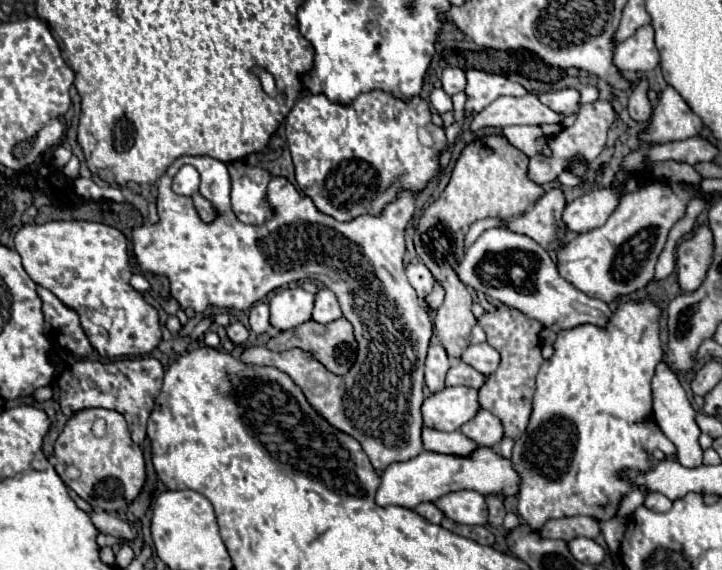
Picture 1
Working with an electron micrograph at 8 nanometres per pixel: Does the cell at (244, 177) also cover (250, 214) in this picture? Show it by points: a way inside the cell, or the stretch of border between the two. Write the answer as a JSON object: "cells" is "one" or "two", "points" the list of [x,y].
{"cells":"one","points":[[245,196]]}

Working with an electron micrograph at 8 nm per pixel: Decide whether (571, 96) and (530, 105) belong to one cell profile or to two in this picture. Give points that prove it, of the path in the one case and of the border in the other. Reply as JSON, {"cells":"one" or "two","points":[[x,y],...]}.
{"cells":"two","points":[[538,96],[539,100],[551,108],[551,110],[562,112],[566,116],[566,120],[563,120],[562,125]]}

